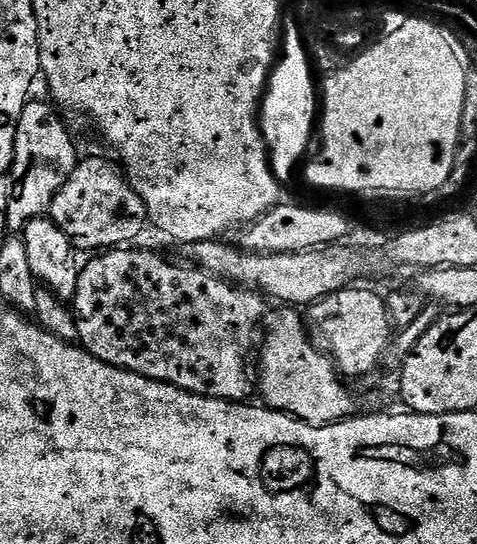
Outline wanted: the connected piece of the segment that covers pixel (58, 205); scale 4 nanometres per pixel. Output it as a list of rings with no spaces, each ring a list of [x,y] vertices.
[[[104,157],[77,160],[75,171],[52,201],[52,221],[78,251],[107,251],[127,246],[135,242],[132,240],[146,226],[146,214],[140,196],[133,191],[125,170],[115,160],[112,161]]]

